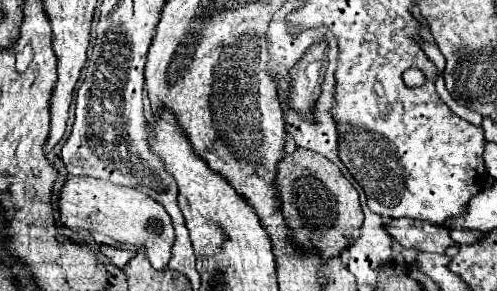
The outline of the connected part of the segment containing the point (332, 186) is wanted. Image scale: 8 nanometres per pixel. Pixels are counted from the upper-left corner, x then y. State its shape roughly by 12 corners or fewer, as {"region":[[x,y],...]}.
{"region":[[285,152],[275,190],[299,254],[359,238],[359,194],[331,160]]}

